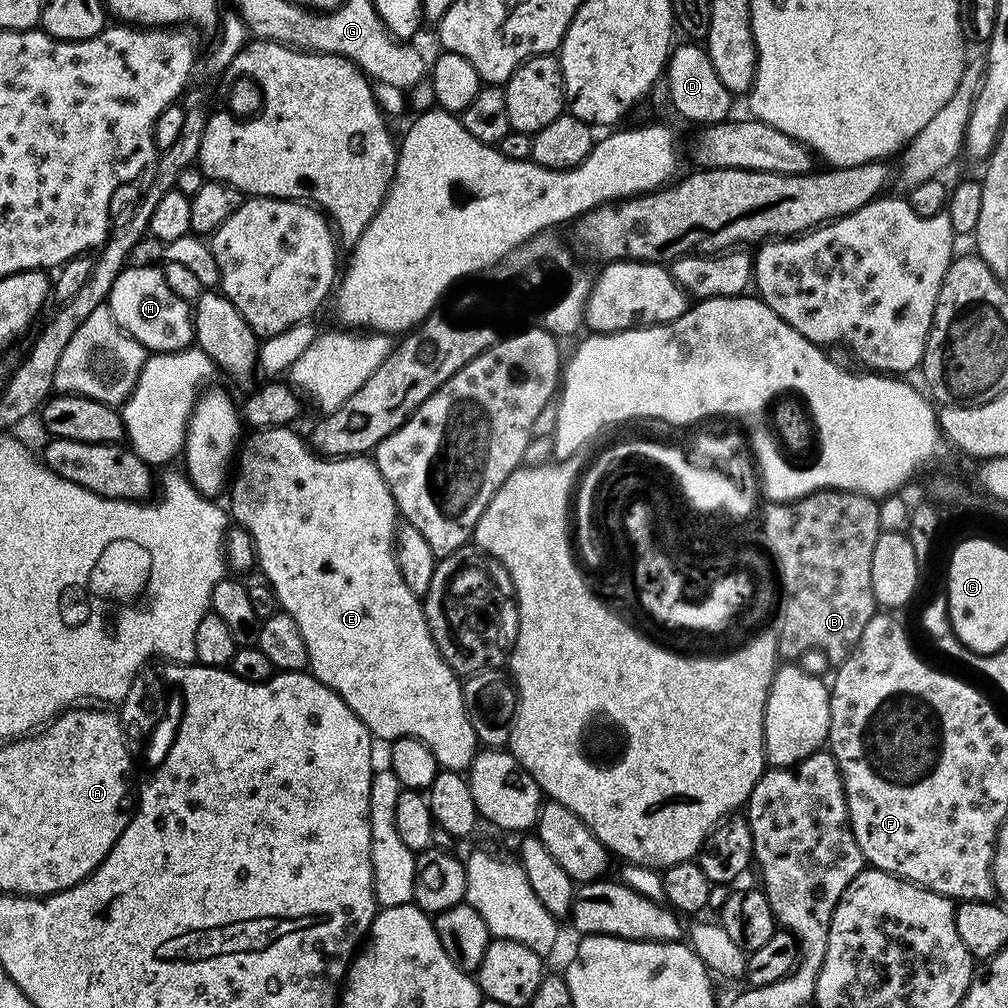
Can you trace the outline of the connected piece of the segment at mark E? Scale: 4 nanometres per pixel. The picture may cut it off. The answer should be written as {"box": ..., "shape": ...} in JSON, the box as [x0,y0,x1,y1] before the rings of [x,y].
{"box":[230,426,478,774],"shape":[[[277,426],[275,428],[257,428],[251,433],[252,437],[243,441],[242,447],[238,452],[238,459],[234,464],[234,475],[230,480],[230,492],[232,488],[232,512],[230,508],[230,516],[233,521],[239,527],[245,528],[252,536],[252,541],[256,547],[256,564],[258,568],[264,571],[266,579],[272,583],[272,592],[276,595],[276,600],[279,607],[286,614],[290,614],[290,618],[294,618],[294,622],[298,622],[298,630],[302,630],[302,639],[306,641],[306,650],[308,651],[308,668],[311,675],[315,676],[317,680],[320,680],[330,690],[334,690],[342,698],[342,702],[346,702],[346,706],[350,706],[350,710],[354,710],[354,714],[358,714],[358,718],[362,723],[369,728],[373,737],[377,741],[385,740],[385,742],[391,742],[398,738],[418,738],[426,745],[427,748],[434,754],[437,765],[441,769],[449,772],[459,772],[461,774],[467,773],[468,767],[472,765],[472,759],[476,757],[478,751],[478,741],[474,734],[474,726],[470,726],[470,718],[466,714],[466,706],[464,705],[464,689],[462,687],[461,677],[457,676],[456,671],[442,658],[442,654],[438,650],[438,646],[434,646],[434,638],[430,638],[430,626],[426,626],[426,618],[424,617],[424,606],[421,597],[415,596],[410,590],[410,586],[406,586],[406,582],[402,582],[402,574],[398,570],[398,562],[396,561],[396,530],[398,527],[398,513],[396,510],[396,503],[394,498],[390,494],[390,490],[386,486],[386,482],[382,478],[382,474],[378,470],[375,459],[369,458],[367,455],[363,456],[341,456],[339,458],[329,458],[317,454],[310,447],[309,441],[304,440],[295,432],[295,427],[292,426]]]}

